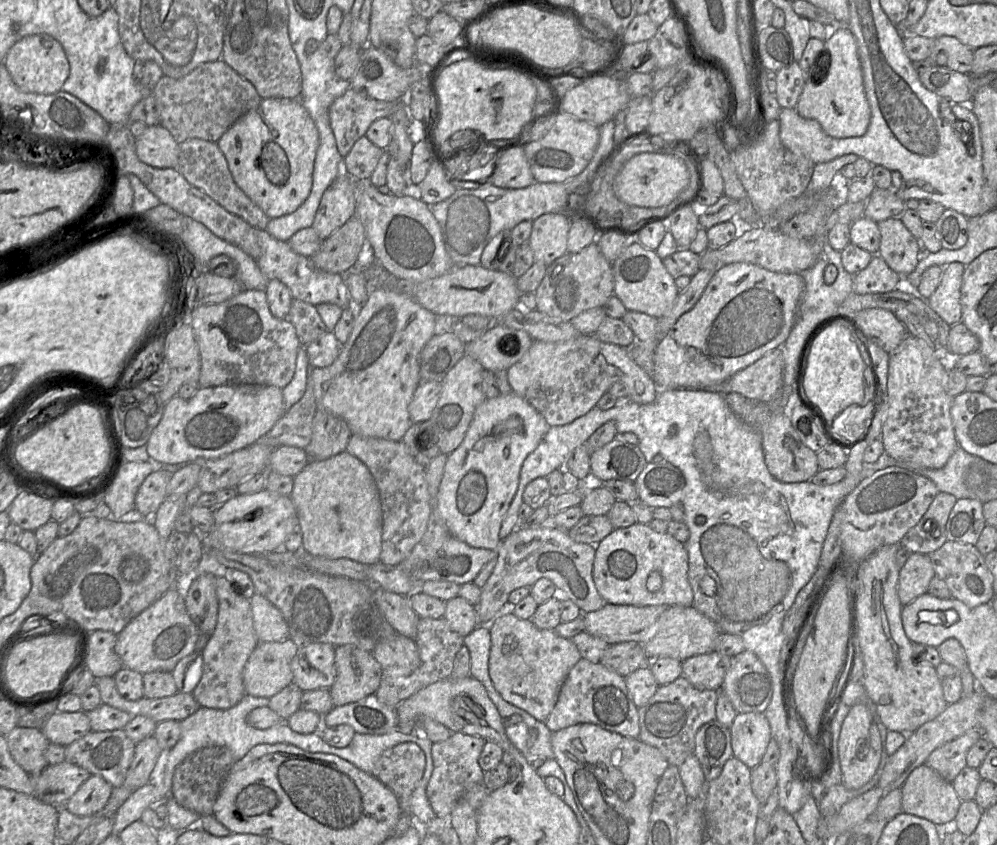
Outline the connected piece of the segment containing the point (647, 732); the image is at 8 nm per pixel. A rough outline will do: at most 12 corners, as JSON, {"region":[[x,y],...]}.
{"region":[[684,677],[638,708],[639,739],[680,767],[719,691]]}

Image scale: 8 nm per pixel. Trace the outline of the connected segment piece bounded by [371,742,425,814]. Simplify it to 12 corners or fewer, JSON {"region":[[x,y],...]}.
{"region":[[412,742],[385,750],[371,775],[390,788],[402,813],[425,769]]}

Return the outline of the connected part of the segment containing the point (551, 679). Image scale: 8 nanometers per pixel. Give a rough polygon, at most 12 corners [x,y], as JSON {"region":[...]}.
{"region":[[509,609],[489,624],[506,702],[545,722],[582,658]]}

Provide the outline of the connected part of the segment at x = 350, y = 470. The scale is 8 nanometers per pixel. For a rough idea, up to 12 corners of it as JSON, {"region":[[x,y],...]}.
{"region":[[344,451],[290,498],[312,556],[380,562],[374,477]]}

